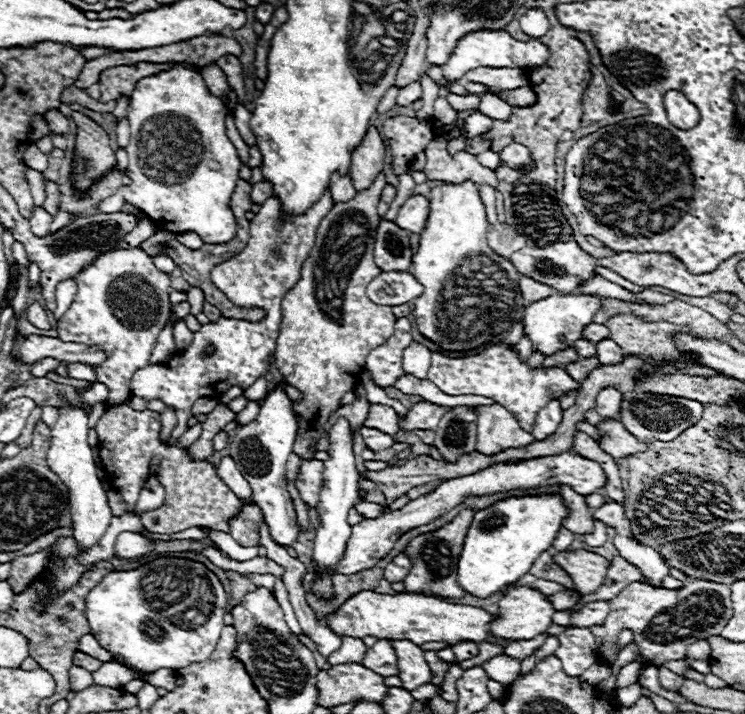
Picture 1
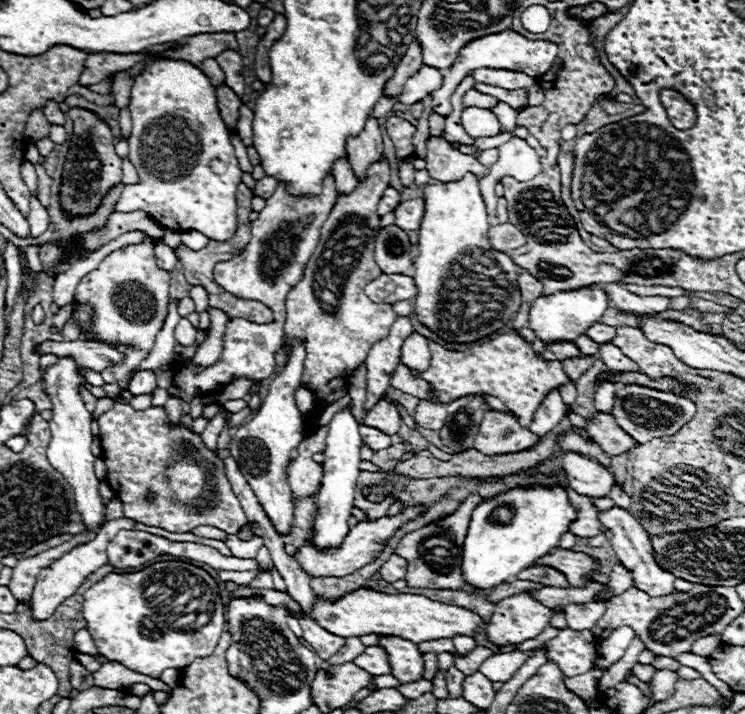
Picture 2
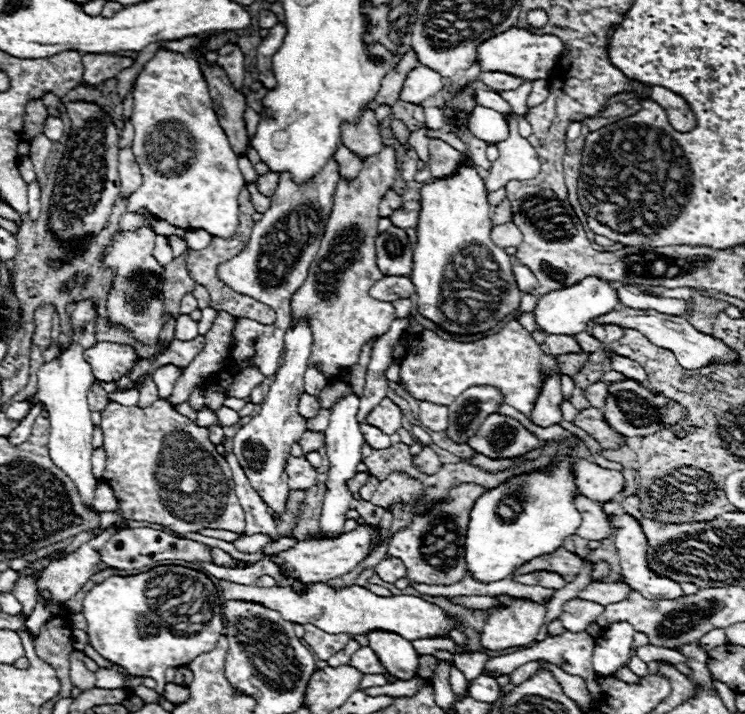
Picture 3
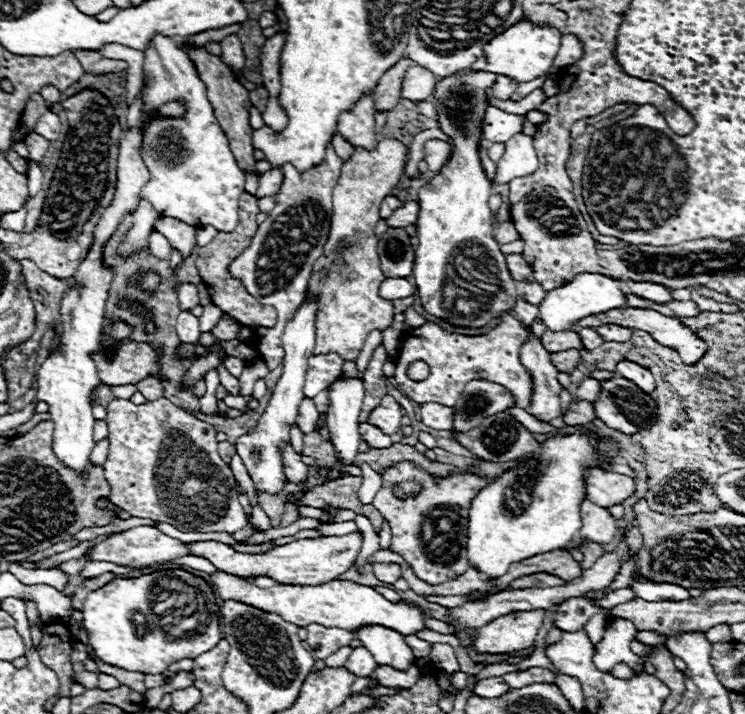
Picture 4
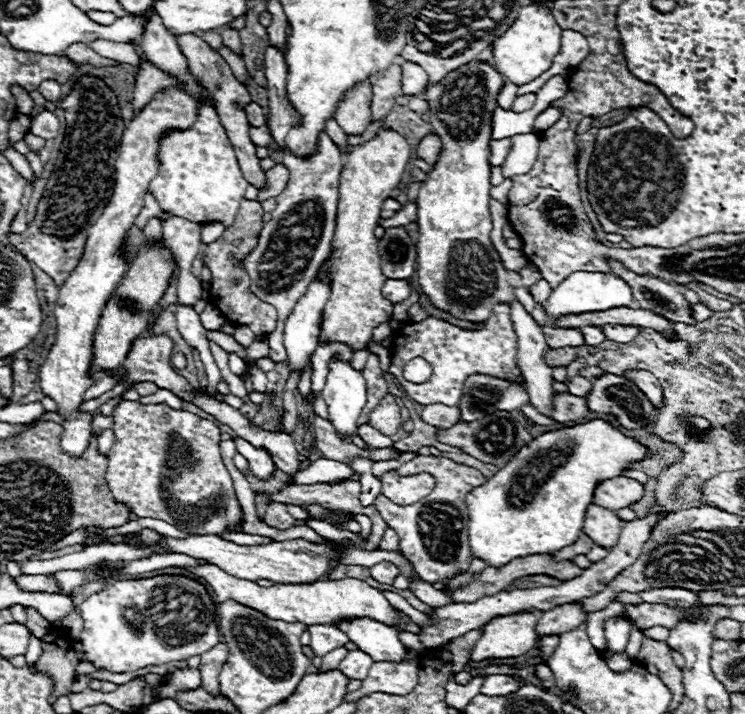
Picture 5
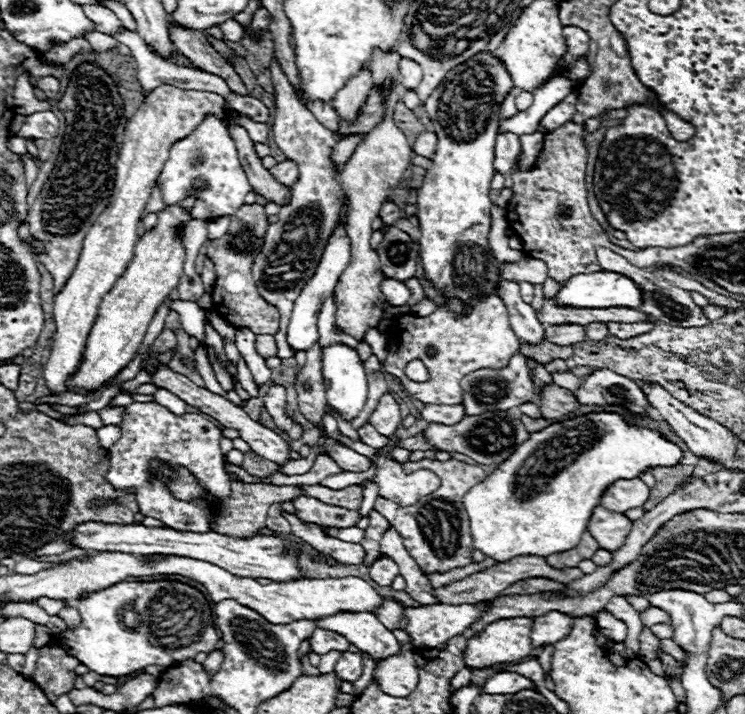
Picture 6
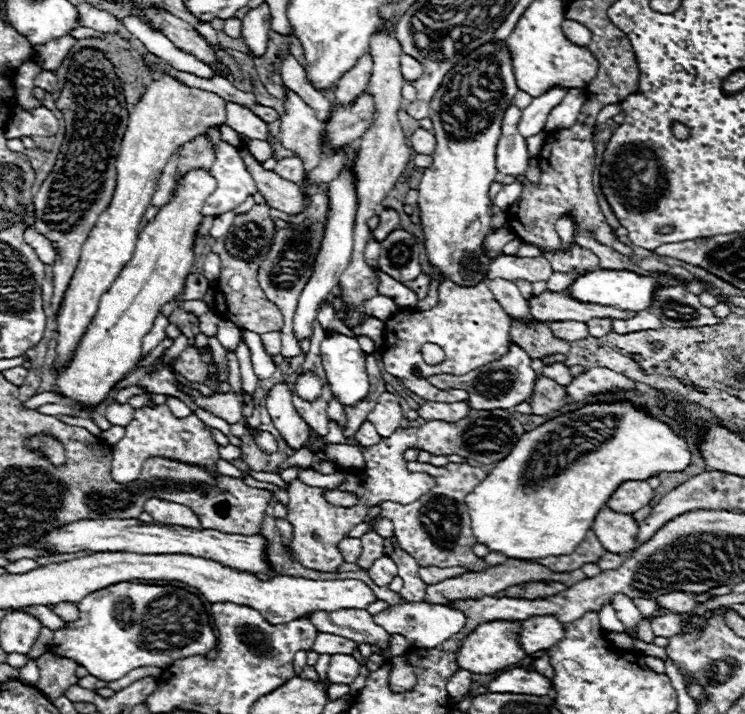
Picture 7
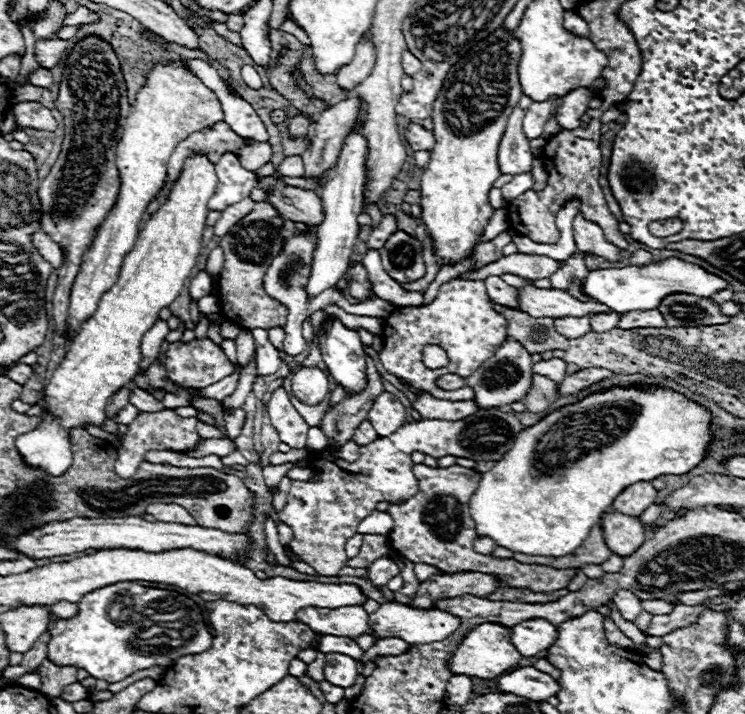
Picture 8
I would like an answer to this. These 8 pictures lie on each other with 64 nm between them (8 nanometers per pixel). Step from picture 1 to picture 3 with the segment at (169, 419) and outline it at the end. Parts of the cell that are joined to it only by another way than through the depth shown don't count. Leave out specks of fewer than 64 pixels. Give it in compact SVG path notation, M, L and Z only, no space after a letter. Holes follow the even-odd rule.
M220 314L214 320L214 326L210 332L206 332L206 344L202 352L186 366L182 368L182 376L176 380L171 396L167 401L174 407L188 400L192 390L204 382L204 378L212 372L218 372L228 362L228 346L232 340L236 318L230 314Z

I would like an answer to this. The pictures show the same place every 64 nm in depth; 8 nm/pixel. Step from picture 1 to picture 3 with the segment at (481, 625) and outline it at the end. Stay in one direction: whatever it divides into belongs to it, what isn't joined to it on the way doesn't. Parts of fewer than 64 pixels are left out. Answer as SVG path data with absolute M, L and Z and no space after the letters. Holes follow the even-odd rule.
M218 580L218 590L224 600L244 600L262 604L264 608L274 608L282 614L284 620L292 624L318 624L318 628L326 632L346 632L350 636L366 634L370 630L386 630L386 632L398 632L406 640L416 638L430 638L430 636L442 636L448 628L454 626L454 622L436 606L428 604L422 598L416 596L376 596L374 592L362 588L362 586L346 586L346 588L332 588L328 584L310 584L304 588L302 594L298 594L290 586L272 586L272 588L258 588L258 586L244 586L234 584L228 580Z

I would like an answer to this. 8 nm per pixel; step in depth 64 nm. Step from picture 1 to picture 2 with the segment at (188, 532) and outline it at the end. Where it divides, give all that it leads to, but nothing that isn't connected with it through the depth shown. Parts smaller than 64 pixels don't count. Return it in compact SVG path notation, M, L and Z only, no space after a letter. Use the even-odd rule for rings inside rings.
M199 526L198 528L194 528L194 530L192 530L191 532L200 537L217 539L222 541L225 541L227 537L226 532L212 526Z

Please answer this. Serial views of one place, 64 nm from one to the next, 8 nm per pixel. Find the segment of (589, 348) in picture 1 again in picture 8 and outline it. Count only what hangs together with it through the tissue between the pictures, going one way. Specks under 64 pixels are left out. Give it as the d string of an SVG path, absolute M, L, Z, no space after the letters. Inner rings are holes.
M602 312L602 314L594 314L594 316L590 318L590 328L592 328L594 332L606 332L606 330L618 326L620 318L622 318L622 314L618 314L618 312Z

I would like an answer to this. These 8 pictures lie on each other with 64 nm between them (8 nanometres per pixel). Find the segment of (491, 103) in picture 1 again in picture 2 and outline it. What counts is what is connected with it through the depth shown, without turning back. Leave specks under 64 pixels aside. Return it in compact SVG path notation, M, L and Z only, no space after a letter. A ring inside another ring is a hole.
M500 102L496 108L492 108L492 112L498 116L498 120L502 122L502 126L506 128L506 132L512 132L516 130L516 110L512 110L508 104Z

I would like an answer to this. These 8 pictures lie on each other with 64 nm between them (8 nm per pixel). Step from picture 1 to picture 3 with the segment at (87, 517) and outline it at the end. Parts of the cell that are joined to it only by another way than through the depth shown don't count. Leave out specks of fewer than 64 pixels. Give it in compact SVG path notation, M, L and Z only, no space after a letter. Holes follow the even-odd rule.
M80 300L80 302L70 302L66 306L66 314L72 322L72 332L70 332L70 342L64 346L60 356L52 362L46 362L38 370L38 392L36 400L46 404L48 410L48 420L50 420L50 458L58 468L62 468L78 486L82 492L82 500L90 506L94 498L94 488L96 488L96 478L92 474L92 418L90 418L90 408L86 394L90 386L96 382L96 376L92 374L90 364L84 360L84 350L92 348L96 340L96 324L98 324L98 310L92 300Z

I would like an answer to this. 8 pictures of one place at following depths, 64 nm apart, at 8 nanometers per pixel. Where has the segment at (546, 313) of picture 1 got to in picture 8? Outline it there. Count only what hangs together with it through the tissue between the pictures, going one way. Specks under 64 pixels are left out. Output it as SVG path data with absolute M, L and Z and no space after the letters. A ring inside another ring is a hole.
M664 258L644 266L624 266L624 268L606 268L606 270L592 270L584 280L584 290L594 300L606 304L610 310L616 312L630 312L630 310L650 310L658 308L660 302L678 292L694 294L694 296L712 296L720 290L728 288L728 280L680 258Z

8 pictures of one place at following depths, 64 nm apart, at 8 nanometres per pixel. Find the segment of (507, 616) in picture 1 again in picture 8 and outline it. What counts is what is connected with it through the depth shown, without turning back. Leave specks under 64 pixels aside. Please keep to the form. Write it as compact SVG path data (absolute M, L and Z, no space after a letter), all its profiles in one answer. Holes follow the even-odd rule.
M480 624L454 650L454 654L448 660L448 670L452 674L464 674L464 676L470 676L470 678L496 678L496 676L504 674L508 668L514 668L522 660L522 656L516 648L512 648L508 632L510 632L508 626Z

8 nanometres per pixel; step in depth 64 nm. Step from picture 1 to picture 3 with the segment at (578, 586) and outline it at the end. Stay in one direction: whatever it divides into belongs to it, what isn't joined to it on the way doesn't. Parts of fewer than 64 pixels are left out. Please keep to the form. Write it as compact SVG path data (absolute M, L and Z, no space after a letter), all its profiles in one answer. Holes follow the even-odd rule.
M558 548L558 552L552 552L550 556L538 556L534 560L530 560L528 564L522 564L518 568L514 568L512 576L518 576L518 574L528 574L528 572L536 572L536 570L546 570L546 572L556 572L560 574L566 582L572 582L578 572L582 568L582 558L564 550L564 548Z

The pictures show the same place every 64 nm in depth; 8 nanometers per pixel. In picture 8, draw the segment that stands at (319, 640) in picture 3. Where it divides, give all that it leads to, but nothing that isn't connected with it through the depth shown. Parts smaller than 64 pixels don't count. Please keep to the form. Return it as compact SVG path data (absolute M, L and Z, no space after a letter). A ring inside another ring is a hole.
M330 634L322 636L318 650L324 654L326 652L342 652L354 660L362 660L362 656L364 656L364 650L354 640L344 638L344 636L330 636Z

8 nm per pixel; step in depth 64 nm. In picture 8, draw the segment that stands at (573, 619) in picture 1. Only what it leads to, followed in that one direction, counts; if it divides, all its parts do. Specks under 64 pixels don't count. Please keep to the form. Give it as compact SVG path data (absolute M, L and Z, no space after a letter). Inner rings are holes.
M526 620L510 628L510 644L518 648L522 656L534 656L542 650L548 650L556 640L556 626L546 620Z

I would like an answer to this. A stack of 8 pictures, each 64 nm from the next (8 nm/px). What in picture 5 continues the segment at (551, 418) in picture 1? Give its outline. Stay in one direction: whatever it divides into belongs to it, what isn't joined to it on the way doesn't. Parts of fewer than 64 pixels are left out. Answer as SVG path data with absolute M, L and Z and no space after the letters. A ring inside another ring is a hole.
M512 300L510 308L512 308L512 314L510 314L512 326L516 330L518 344L520 344L518 364L528 384L530 404L548 416L552 410L554 388L550 384L552 368L544 364L544 358L542 358L546 352L544 332L518 300Z

